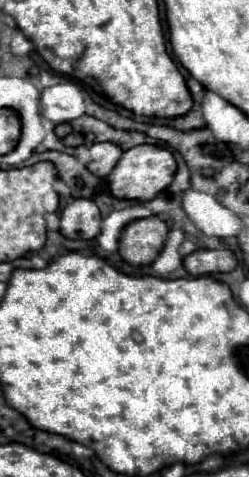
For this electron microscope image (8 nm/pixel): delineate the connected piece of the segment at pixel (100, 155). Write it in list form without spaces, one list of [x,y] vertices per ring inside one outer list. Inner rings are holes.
[[[109,141],[93,143],[89,151],[91,151],[91,161],[87,163],[87,167],[97,177],[107,177],[111,173],[111,169],[117,165],[119,157],[123,155],[123,149]]]

